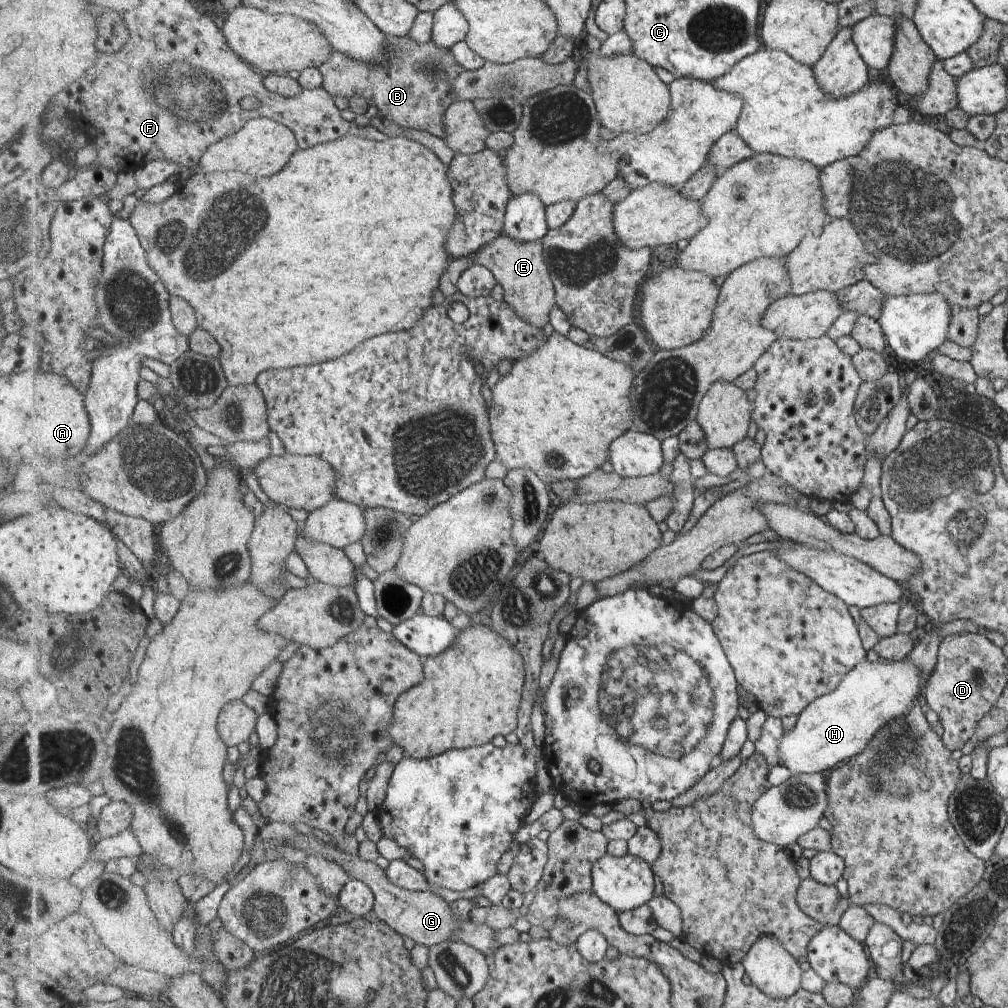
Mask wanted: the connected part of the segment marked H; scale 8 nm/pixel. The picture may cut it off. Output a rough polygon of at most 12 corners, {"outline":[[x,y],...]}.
{"outline":[[863,661],[784,735],[820,773],[863,752],[925,688],[911,662]]}

